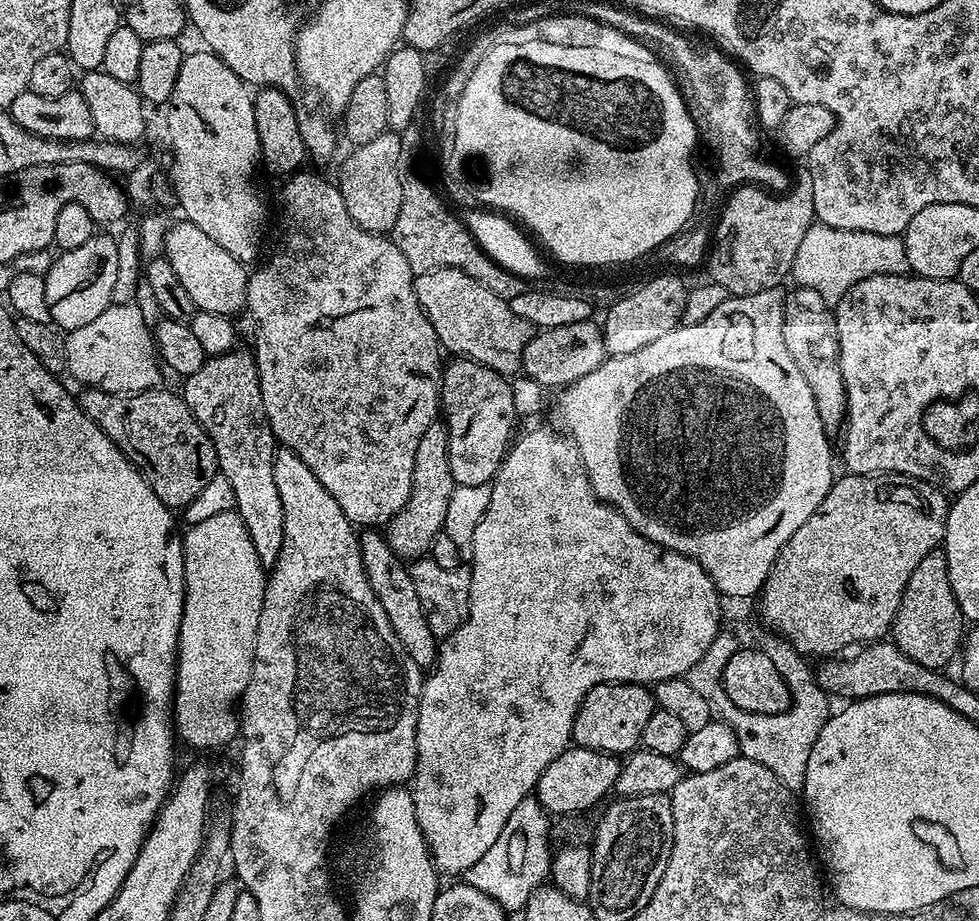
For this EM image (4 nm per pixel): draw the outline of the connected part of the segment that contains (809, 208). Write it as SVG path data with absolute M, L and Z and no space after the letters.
M807 170L800 172L800 177L796 176L794 183L790 190L783 194L773 194L771 191L765 190L760 186L740 186L735 189L728 197L728 205L720 212L720 221L717 222L716 228L714 224L714 235L710 240L710 251L706 256L706 265L708 264L708 272L711 283L722 286L725 293L731 294L733 297L739 298L741 296L749 296L750 294L758 294L759 292L767 292L768 288L774 287L781 283L783 276L787 277L792 270L792 263L794 262L795 254L798 251L798 246L801 245L802 238L805 237L806 232L811 228L816 220L816 211L814 210L814 186L810 182L810 174Z

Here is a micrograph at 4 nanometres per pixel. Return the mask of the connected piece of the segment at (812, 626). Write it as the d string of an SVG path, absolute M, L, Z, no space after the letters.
M844 474L841 480L839 477L826 494L826 498L822 498L818 510L814 510L814 514L810 514L810 518L806 518L806 522L802 522L802 526L798 526L798 530L794 530L794 534L790 534L786 546L782 546L780 556L774 562L774 566L766 578L764 587L758 593L758 608L760 606L761 610L768 615L769 621L767 623L771 630L788 639L805 658L813 658L812 656L816 656L815 658L832 658L848 650L843 650L843 648L848 648L851 644L867 646L873 642L883 641L892 631L892 623L898 614L898 606L902 602L906 582L910 582L910 574L914 574L918 562L922 562L922 558L926 558L926 554L930 554L944 543L949 507L949 497L935 483L927 480L895 474L877 474L875 476Z

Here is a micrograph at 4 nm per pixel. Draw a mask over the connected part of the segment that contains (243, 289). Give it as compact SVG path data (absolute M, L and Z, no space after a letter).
M180 218L168 230L164 240L163 255L174 266L174 274L182 282L186 294L194 302L196 309L210 314L222 314L235 317L235 312L243 313L248 303L248 277L250 275L246 264L200 230L191 221Z

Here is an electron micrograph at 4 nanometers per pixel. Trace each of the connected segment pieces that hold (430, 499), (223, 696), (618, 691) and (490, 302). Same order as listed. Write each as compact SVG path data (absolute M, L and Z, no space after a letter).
M437 422L428 427L426 434L422 434L422 439L418 442L418 450L414 454L414 478L410 498L404 509L386 525L388 544L401 560L411 562L431 553L434 538L444 527L453 487L448 457L448 426Z
M236 511L227 512L226 514L214 514L214 518L206 518L203 522L191 525L187 529L188 533L183 533L182 543L184 546L184 609L182 610L182 622L180 623L180 651L176 657L176 686L174 689L174 732L178 737L181 745L189 744L192 748L220 748L223 744L228 744L233 739L237 739L240 730L240 717L236 711L240 703L240 698L243 696L246 686L250 682L252 677L252 671L254 670L254 650L256 649L256 643L258 642L258 622L262 618L262 602L264 601L264 586L266 583L266 569L262 566L262 562L258 558L258 554L254 550L254 542L250 542L250 534L246 530L246 522L242 522L242 518Z
M609 682L594 686L576 711L572 727L575 747L627 754L640 744L642 730L646 730L646 722L650 722L650 714L657 707L653 693L645 685Z
M435 268L429 272L421 272L415 277L415 281L418 302L430 322L430 326L434 326L434 334L440 340L441 349L445 353L452 352L448 354L456 358L485 364L488 368L509 378L515 377L515 372L521 371L520 359L525 346L528 345L534 334L534 329L526 322L526 318L518 318L518 314L514 314L510 310L508 301L498 298L498 294L494 294L494 290L486 290L486 286L482 286L482 282L474 282L474 278L470 278L470 274L462 274L462 270L453 268Z

